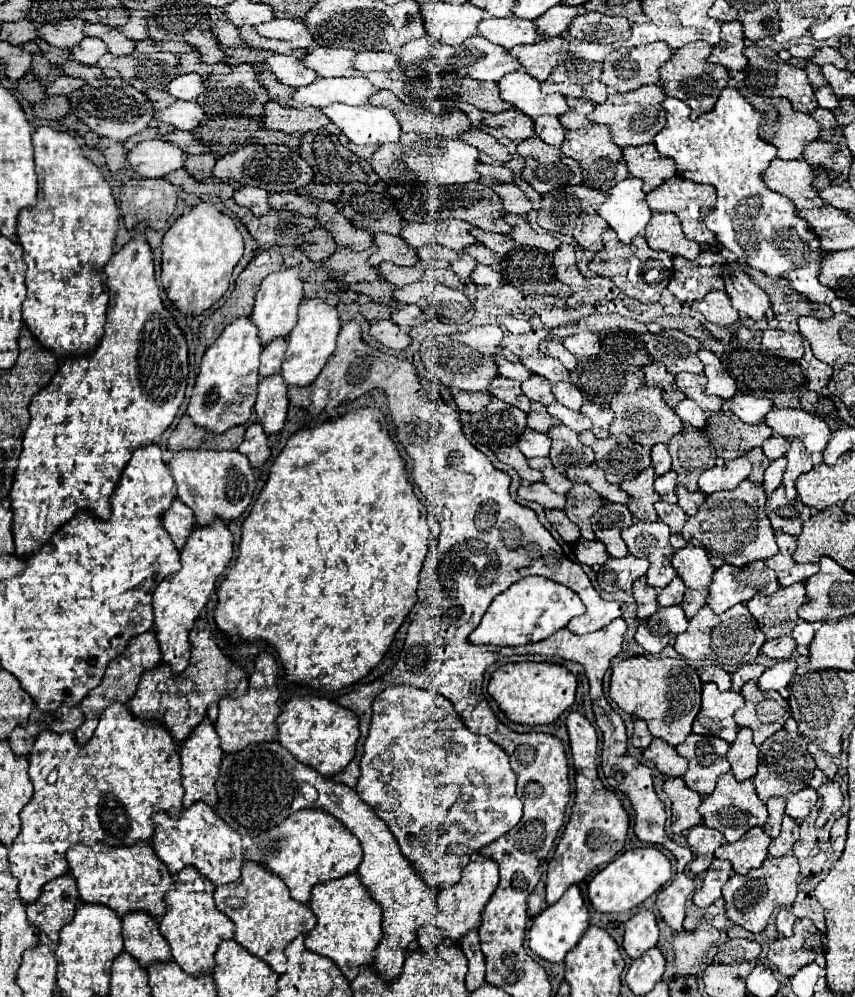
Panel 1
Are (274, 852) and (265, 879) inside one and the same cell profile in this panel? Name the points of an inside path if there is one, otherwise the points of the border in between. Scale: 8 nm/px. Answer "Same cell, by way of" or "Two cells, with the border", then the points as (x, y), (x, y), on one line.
Two cells, with the border (245, 858), (257, 861), (270, 868), (270, 871), (273, 871), (284, 880), (284, 883), (290, 890), (290, 895), (296, 901), (309, 904)

